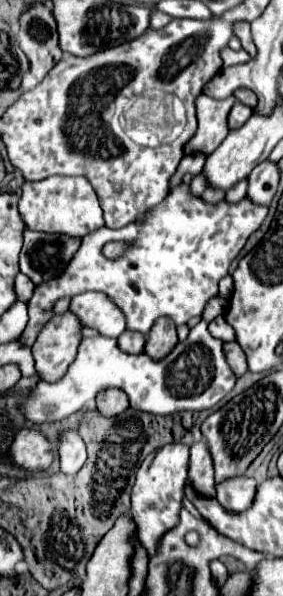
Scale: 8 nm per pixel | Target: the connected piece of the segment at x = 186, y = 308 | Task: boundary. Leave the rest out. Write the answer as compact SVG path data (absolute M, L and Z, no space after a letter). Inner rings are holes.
M181 184L181 188L175 188L161 202L161 208L149 212L145 224L129 224L121 230L99 228L93 236L85 236L63 274L35 286L27 302L29 322L19 338L21 344L33 346L41 328L51 320L53 306L59 298L81 292L103 292L125 314L125 330L141 332L145 338L161 316L169 316L177 326L189 322L217 296L219 280L227 276L231 262L265 216L267 208L253 206L247 198L239 204L227 204L223 200L217 206L209 206L201 198L191 196L187 184ZM111 240L127 240L133 246L125 256L109 260L101 254L101 248Z

